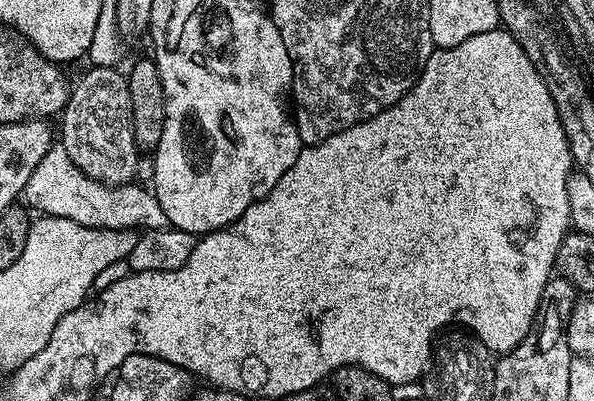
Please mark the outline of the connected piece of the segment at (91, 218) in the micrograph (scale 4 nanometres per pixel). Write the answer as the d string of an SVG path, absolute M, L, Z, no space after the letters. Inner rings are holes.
M54 146L46 150L46 154L42 154L42 162L34 166L34 174L30 174L30 182L26 182L22 196L25 201L28 199L27 207L37 208L37 213L70 218L70 222L91 228L130 228L153 232L169 227L166 213L162 211L162 206L158 206L155 191L145 188L140 182L114 185L91 180L70 162L70 154L66 154L64 148Z

